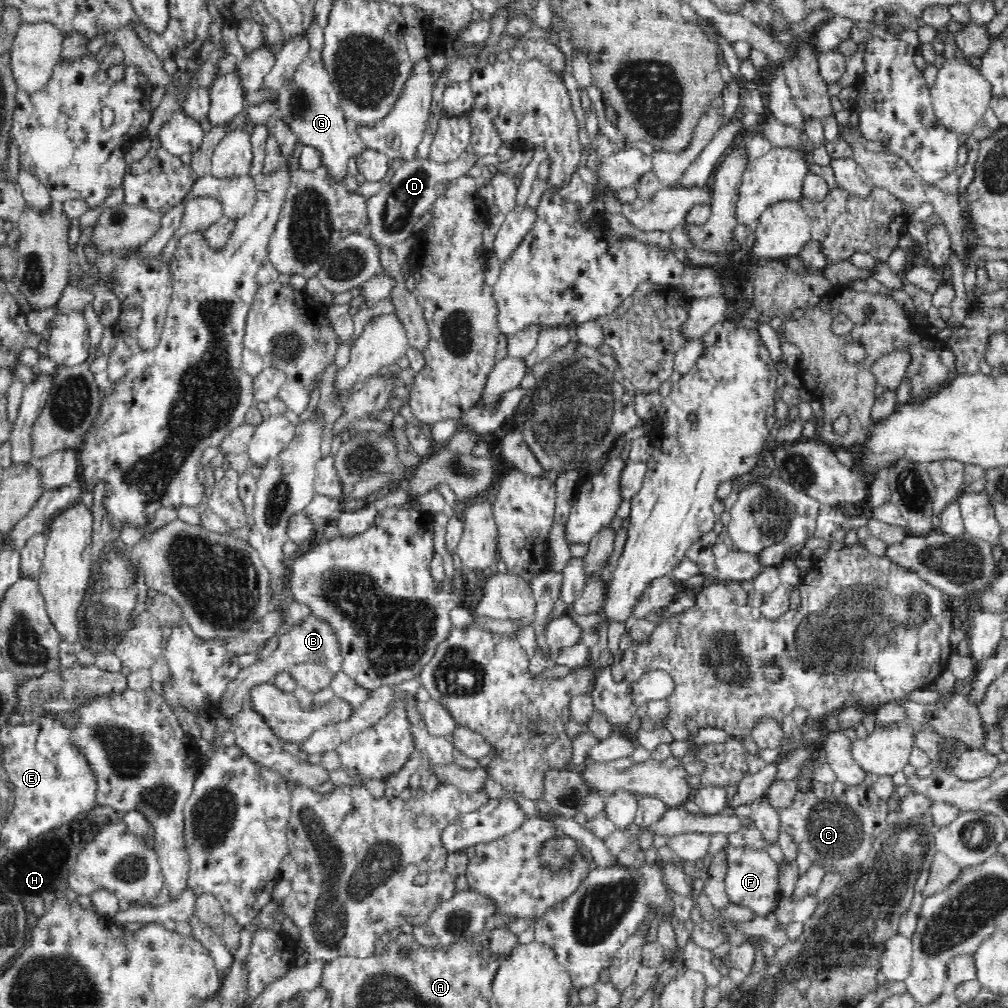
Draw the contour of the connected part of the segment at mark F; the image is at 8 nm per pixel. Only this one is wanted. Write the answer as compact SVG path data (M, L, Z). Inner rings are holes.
M728 843L723 852L727 864L727 873L723 881L728 900L749 908L755 916L774 913L781 898L780 888L778 888L778 876L780 876L778 861L772 860L765 848L756 849L749 845L732 846Z

